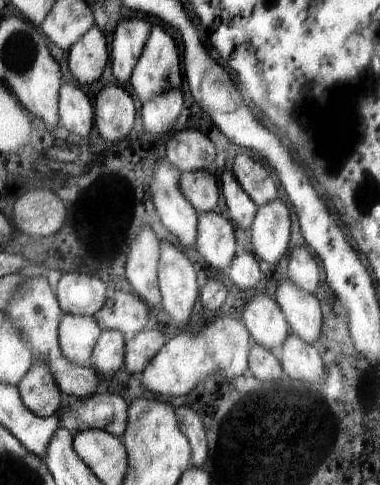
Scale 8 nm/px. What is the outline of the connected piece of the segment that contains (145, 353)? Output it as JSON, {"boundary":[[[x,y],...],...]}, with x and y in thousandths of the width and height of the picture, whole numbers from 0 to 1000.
{"boundary":[[[408,674],[366,682],[350,699],[332,699],[332,763],[376,769],[439,707],[439,695]]]}

